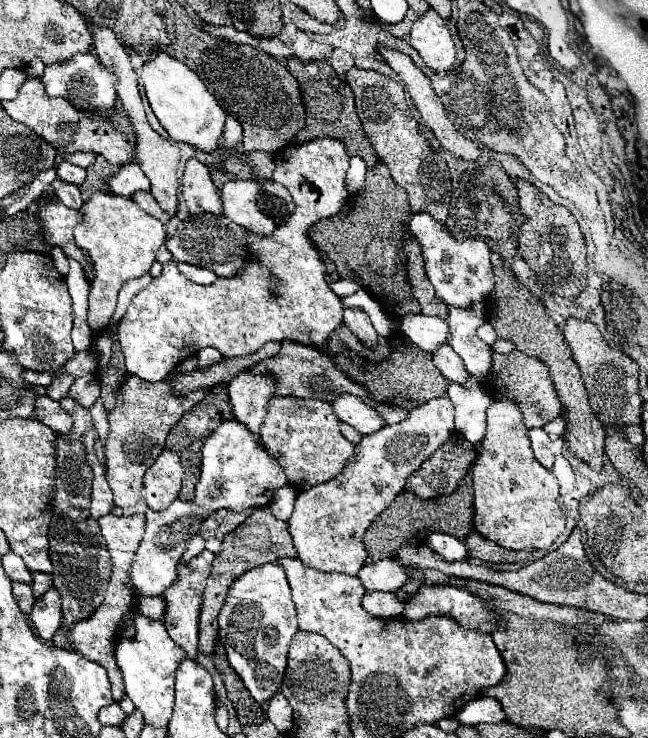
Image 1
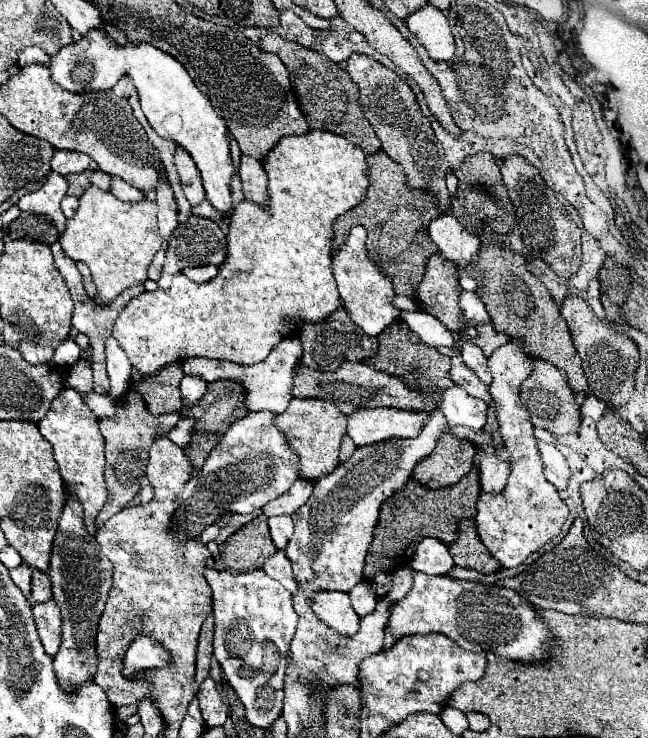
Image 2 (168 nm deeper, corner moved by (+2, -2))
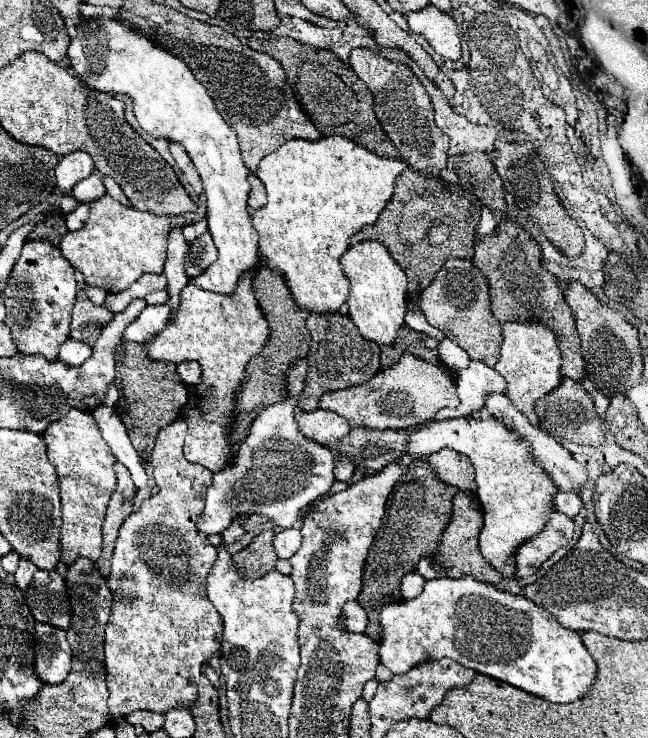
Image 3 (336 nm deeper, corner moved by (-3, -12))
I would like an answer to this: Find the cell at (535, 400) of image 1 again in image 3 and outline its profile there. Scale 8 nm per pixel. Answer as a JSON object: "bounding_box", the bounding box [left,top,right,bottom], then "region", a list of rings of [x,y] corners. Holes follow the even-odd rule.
{"bounding_box":[537,378,605,446],"region":[[[565,378],[563,384],[555,388],[555,392],[543,396],[543,400],[539,400],[537,404],[537,416],[541,418],[541,428],[545,428],[555,438],[567,438],[575,444],[589,444],[589,446],[605,444],[603,418],[595,412],[595,404],[589,392],[577,380]]]}

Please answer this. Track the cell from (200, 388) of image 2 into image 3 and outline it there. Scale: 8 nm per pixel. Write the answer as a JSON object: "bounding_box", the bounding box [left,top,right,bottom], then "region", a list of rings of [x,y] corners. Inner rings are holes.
{"bounding_box":[105,420,223,718],"region":[[[175,420],[157,436],[151,454],[153,478],[159,492],[145,500],[141,508],[127,516],[119,530],[111,558],[107,586],[113,594],[111,616],[105,630],[105,668],[109,686],[109,712],[113,718],[129,716],[137,708],[167,714],[175,706],[191,706],[197,696],[201,664],[221,648],[223,620],[205,594],[205,578],[217,556],[207,534],[197,530],[197,520],[205,508],[205,492],[213,472],[201,464],[191,464],[183,456],[183,438],[187,424]]]}

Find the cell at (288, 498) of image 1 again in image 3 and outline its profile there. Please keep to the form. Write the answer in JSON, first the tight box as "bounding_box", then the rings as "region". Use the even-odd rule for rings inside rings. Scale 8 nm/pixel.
{"bounding_box":[273,528,301,560],"region":[[[287,528],[287,530],[277,532],[275,538],[273,538],[273,546],[275,546],[275,552],[277,552],[279,558],[289,560],[301,546],[301,532],[299,532],[299,528]]]}

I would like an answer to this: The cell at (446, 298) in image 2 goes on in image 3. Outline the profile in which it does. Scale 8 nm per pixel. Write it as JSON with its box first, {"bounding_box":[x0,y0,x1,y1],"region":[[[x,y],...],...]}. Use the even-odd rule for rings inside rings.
{"bounding_box":[421,258,501,366],"region":[[[449,258],[437,272],[435,280],[421,292],[421,308],[431,326],[441,328],[449,340],[457,342],[471,360],[495,366],[499,360],[501,324],[491,312],[489,284],[473,260]]]}

